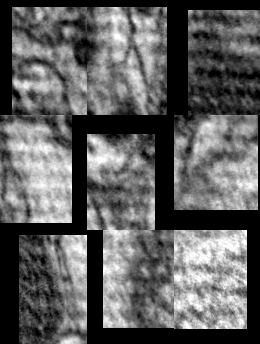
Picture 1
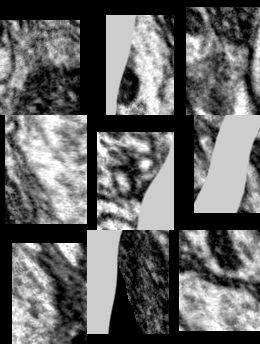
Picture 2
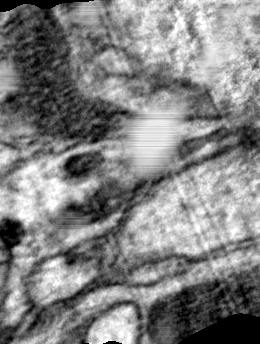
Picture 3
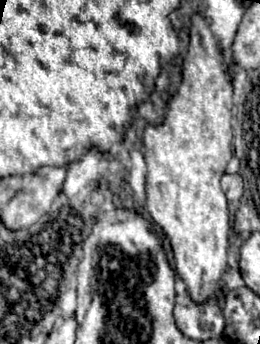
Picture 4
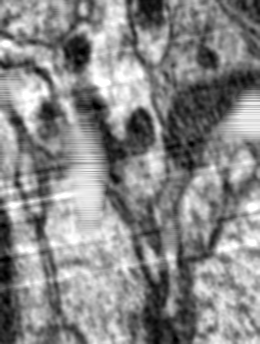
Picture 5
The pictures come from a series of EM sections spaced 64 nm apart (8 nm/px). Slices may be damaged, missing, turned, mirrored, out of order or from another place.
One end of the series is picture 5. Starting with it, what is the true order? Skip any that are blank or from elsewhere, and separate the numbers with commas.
5, 3, 2, 1, 4

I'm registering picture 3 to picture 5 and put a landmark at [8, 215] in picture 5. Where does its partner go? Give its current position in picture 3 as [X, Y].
[181, 291]

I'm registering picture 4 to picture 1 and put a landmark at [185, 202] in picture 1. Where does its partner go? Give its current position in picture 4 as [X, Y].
[85, 131]

